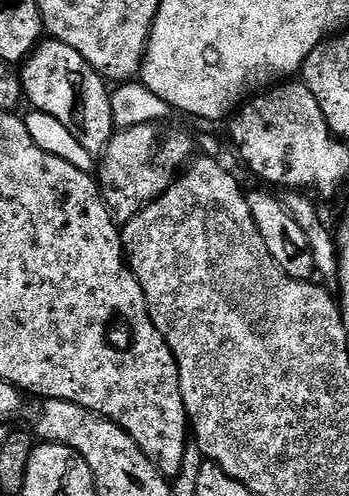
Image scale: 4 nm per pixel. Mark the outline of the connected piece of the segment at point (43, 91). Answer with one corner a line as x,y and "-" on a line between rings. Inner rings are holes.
42,39
29,59
20,65
19,79
24,99
30,100
43,115
58,120
67,131
73,132
83,151
104,152
115,131
111,92
105,77
89,65
79,50
67,46
67,42

